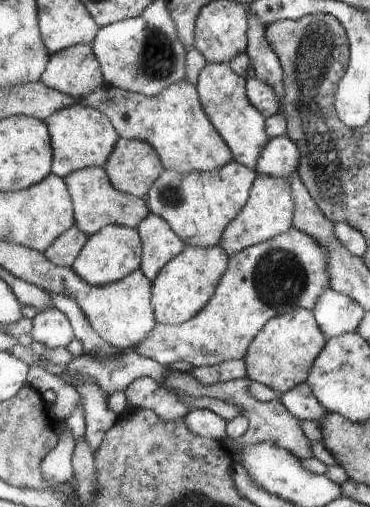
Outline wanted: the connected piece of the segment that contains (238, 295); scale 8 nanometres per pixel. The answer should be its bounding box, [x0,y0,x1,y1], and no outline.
[135,227,332,368]

